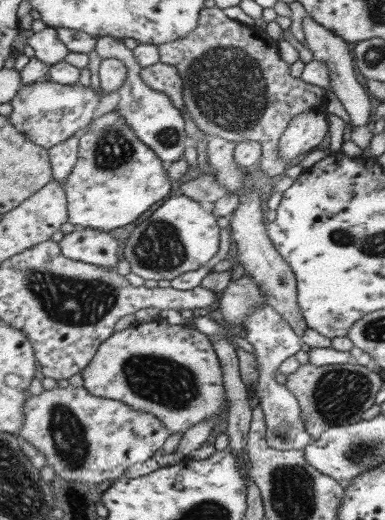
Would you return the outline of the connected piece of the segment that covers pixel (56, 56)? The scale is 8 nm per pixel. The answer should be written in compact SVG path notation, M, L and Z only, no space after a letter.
M47 26L43 31L33 33L28 39L28 45L35 51L35 56L48 66L65 60L70 54L69 48L58 36L58 28L53 26Z

